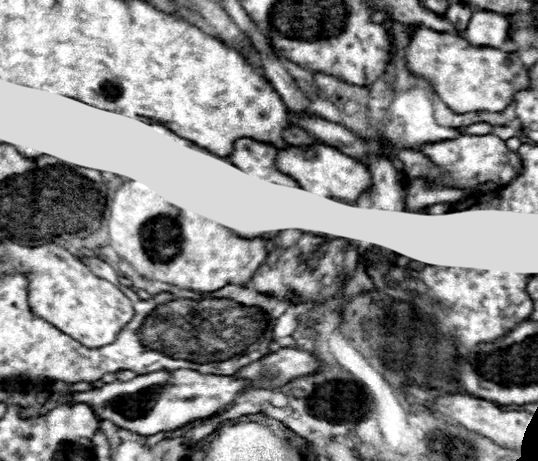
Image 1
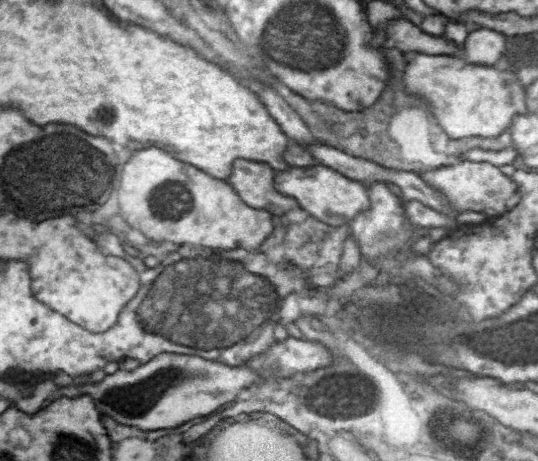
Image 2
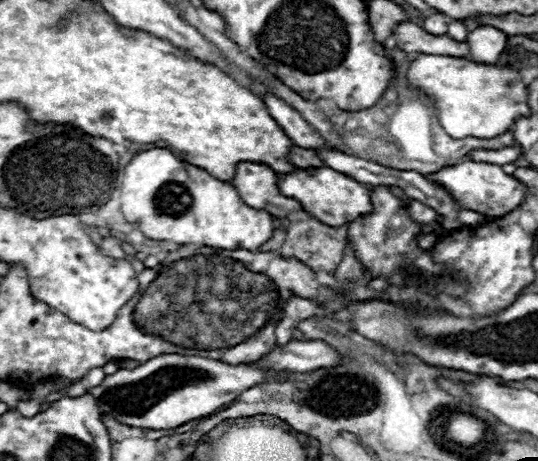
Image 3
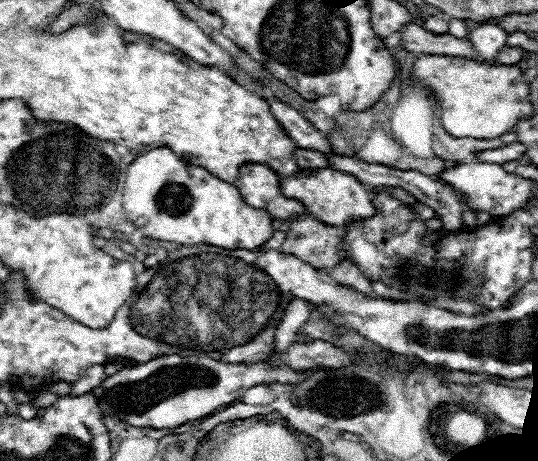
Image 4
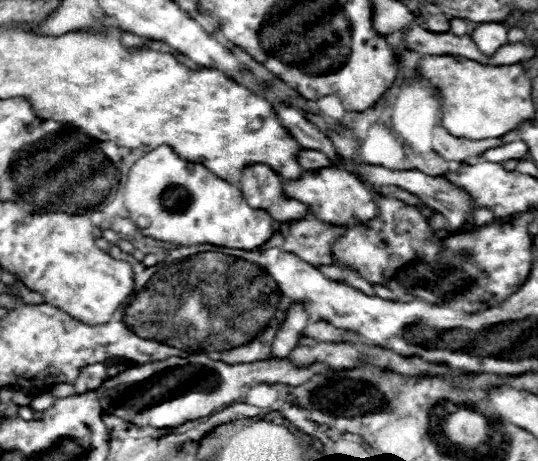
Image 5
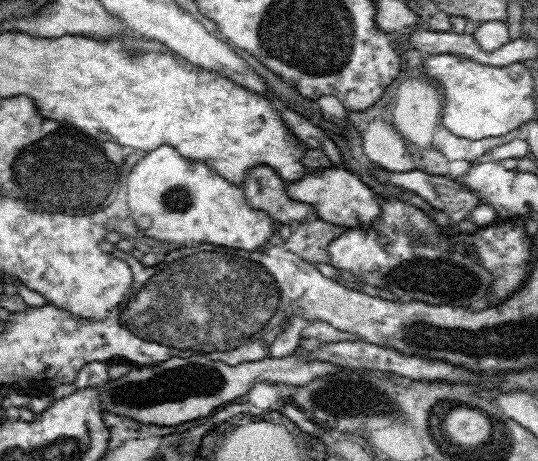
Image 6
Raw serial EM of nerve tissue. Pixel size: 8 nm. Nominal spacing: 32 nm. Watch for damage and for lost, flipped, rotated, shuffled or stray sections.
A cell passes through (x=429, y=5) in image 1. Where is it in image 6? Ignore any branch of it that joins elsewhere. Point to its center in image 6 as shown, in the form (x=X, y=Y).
(x=441, y=23)

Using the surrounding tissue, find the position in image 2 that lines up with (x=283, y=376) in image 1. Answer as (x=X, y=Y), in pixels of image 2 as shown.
(x=285, y=369)

